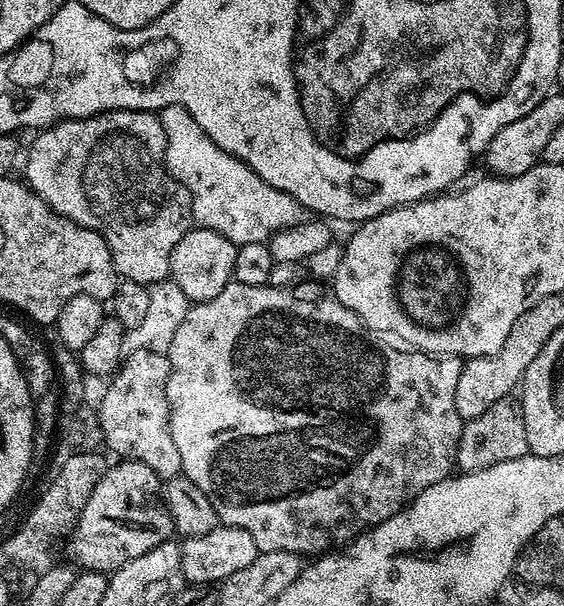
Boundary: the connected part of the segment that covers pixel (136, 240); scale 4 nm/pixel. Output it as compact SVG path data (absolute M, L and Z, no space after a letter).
M107 110L101 114L91 114L88 118L70 118L62 122L57 122L54 126L49 126L37 133L32 142L32 147L27 147L24 162L23 181L33 192L54 212L66 216L70 221L76 222L79 226L90 228L106 240L106 244L112 253L114 268L121 279L137 282L146 287L151 287L154 282L165 281L169 277L170 256L174 252L174 244L186 236L186 232L193 225L192 221L192 198L188 194L188 189L177 178L172 177L168 171L168 165L164 162L164 153L166 152L166 136L160 123L159 117L155 113L146 110Z

